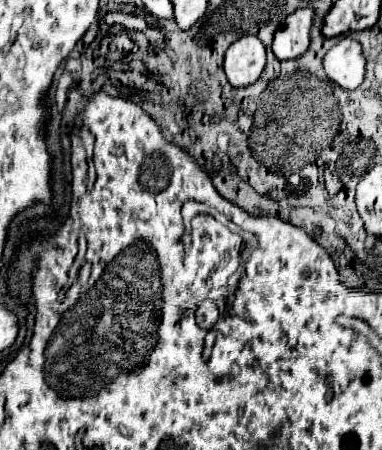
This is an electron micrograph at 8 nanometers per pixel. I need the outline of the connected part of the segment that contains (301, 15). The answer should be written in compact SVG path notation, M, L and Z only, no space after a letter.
M299 8L283 20L283 26L275 32L273 40L273 52L279 60L291 60L307 52L311 22L313 22L311 8Z

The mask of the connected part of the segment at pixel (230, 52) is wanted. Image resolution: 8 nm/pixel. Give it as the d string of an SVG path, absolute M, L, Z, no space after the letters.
M255 36L235 40L225 52L223 68L233 86L249 86L257 82L265 68L265 46Z

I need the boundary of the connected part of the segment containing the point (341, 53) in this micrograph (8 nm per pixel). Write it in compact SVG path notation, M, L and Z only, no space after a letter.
M343 38L323 56L325 74L345 90L355 90L365 76L365 58L361 44L353 38Z

